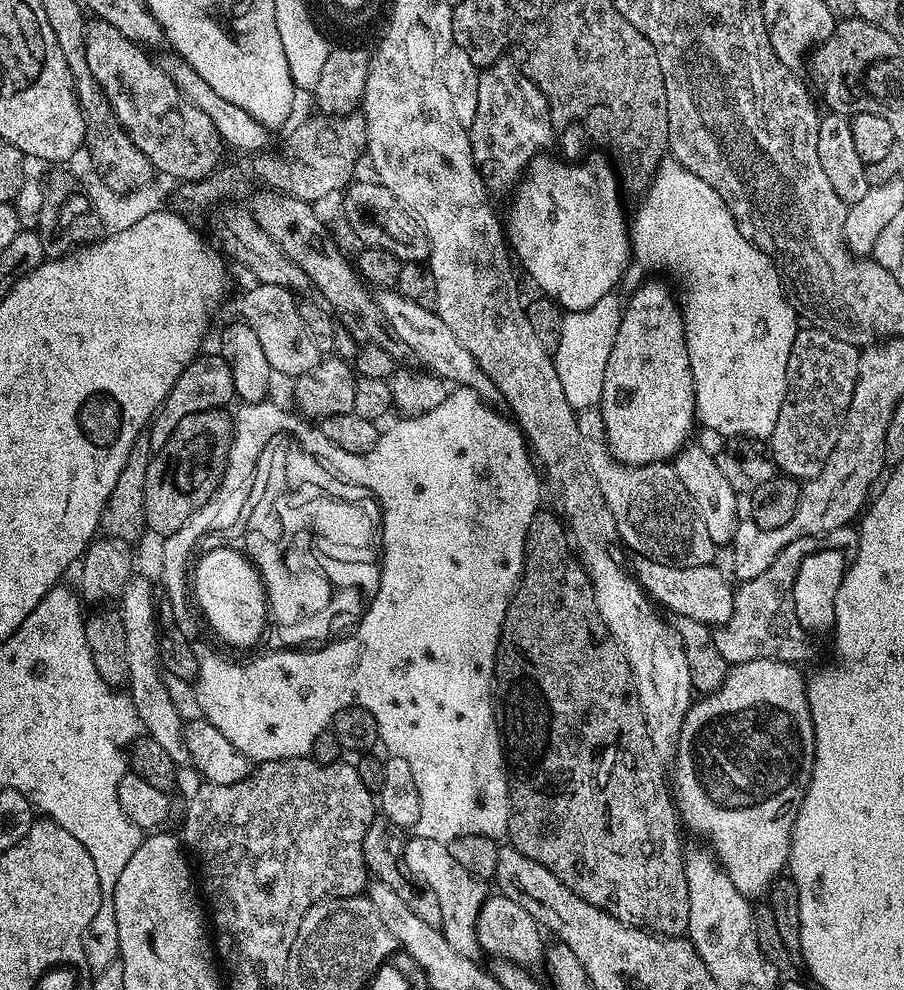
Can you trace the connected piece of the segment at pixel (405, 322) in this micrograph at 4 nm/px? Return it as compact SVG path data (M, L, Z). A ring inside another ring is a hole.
M395 290L377 291L375 298L378 306L382 306L382 314L386 318L388 327L396 335L396 339L407 346L409 353L415 356L416 352L417 358L425 364L423 367L431 375L442 377L452 386L472 388L486 401L496 402L501 399L494 382L480 369L478 362L474 362L474 354L470 354L470 350L466 350L466 346L462 346L462 342L454 338L454 330L450 330L450 326L442 322L436 311L426 306L418 306L418 302L410 302Z

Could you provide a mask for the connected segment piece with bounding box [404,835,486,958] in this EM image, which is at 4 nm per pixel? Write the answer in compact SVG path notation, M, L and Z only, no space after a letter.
M413 835L404 846L404 863L409 873L421 876L428 883L427 891L442 909L442 922L439 929L446 942L458 950L458 954L473 958L481 955L480 943L476 937L476 916L482 910L486 899L485 881L471 876L454 857L452 849L445 841L434 838L418 838Z

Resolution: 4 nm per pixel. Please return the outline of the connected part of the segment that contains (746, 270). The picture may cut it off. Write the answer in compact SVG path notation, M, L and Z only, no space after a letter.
M665 158L660 161L660 164L656 167L656 175L653 176L651 184L646 189L646 195L644 202L641 204L640 209L636 212L636 220L631 221L630 224L630 239L632 242L632 259L629 263L628 269L624 271L624 279L622 281L623 287L628 287L628 290L635 290L640 287L642 281L655 268L661 268L664 272L669 272L672 276L677 276L678 279L684 280L684 300L682 296L682 311L684 314L684 337L686 338L686 346L688 347L688 357L692 363L692 377L694 378L694 390L696 391L696 419L701 425L705 424L712 432L721 432L724 436L764 436L764 438L771 437L772 431L774 430L774 422L778 422L778 414L782 410L782 402L784 396L788 393L788 379L786 378L786 370L788 369L788 363L790 362L790 350L794 346L794 338L798 331L798 317L792 305L789 304L787 295L784 290L784 281L780 279L780 272L776 269L776 265L773 264L772 259L766 255L762 250L758 250L758 246L754 246L748 239L743 236L738 230L738 226L734 222L734 218L730 214L730 210L726 206L726 202L722 202L722 198L718 198L718 190L714 190L714 186L710 186L707 182L702 182L702 178L698 178L698 174L694 174L690 170L686 170L686 166L682 166L677 160L671 158Z

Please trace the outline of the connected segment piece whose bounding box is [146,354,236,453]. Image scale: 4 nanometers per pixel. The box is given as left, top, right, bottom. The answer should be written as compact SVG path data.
M201 354L182 370L182 374L174 382L170 394L162 402L162 406L152 417L146 431L150 436L150 446L153 453L162 450L166 442L170 442L170 434L174 434L174 429L182 418L190 418L190 414L198 414L206 410L215 408L223 409L224 404L233 403L236 391L234 390L234 377L230 375L230 366L226 366L223 356L213 354Z

